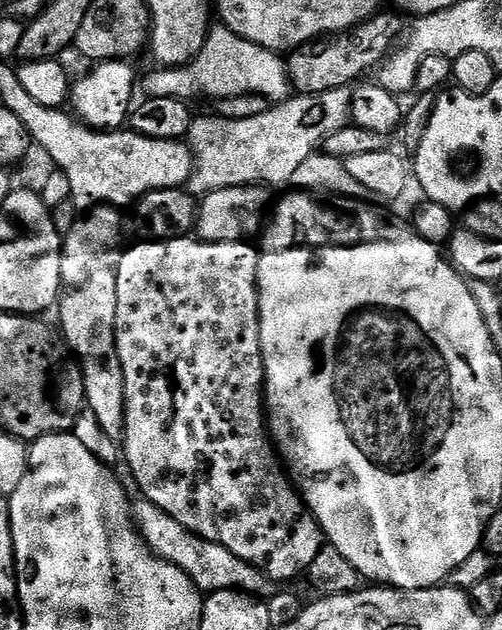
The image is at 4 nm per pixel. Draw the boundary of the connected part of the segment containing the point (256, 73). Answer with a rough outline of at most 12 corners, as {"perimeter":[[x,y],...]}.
{"perimeter":[[211,26],[189,63],[150,75],[149,98],[291,98],[283,56]]}

